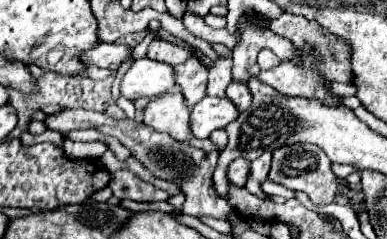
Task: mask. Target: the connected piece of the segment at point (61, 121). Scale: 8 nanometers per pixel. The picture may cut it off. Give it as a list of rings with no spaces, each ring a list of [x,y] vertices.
[[[62,109],[62,113],[50,115],[46,119],[46,125],[48,125],[48,129],[60,131],[62,135],[72,129],[98,129],[104,135],[116,137],[124,147],[128,147],[134,153],[134,157],[140,163],[144,163],[152,171],[152,175],[156,175],[160,179],[168,179],[168,181],[180,181],[180,187],[188,199],[188,215],[230,221],[230,217],[234,213],[234,209],[228,205],[228,201],[216,193],[214,183],[212,183],[212,173],[214,173],[214,167],[218,161],[216,151],[206,153],[202,149],[190,147],[186,141],[176,141],[168,133],[158,133],[154,129],[148,129],[148,125],[144,125],[142,121],[136,121],[136,119],[116,121],[104,113],[86,111],[86,109]]]

